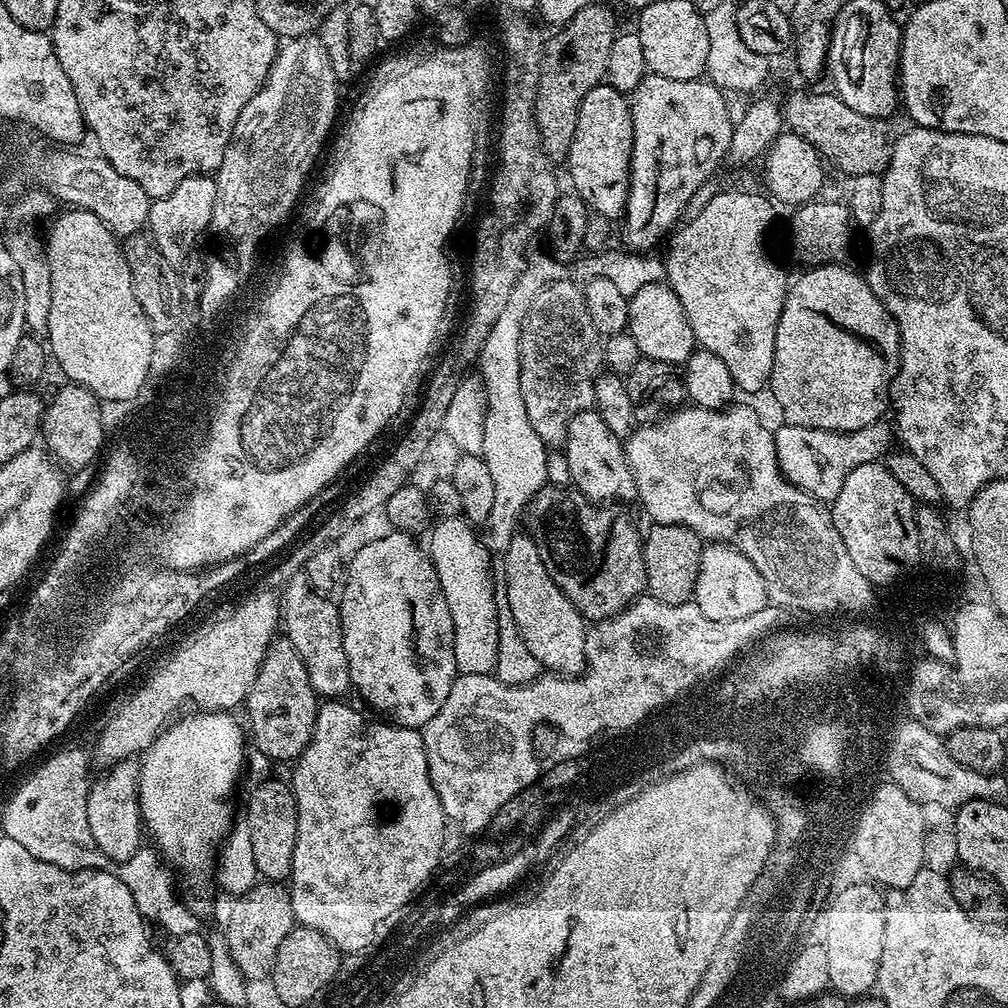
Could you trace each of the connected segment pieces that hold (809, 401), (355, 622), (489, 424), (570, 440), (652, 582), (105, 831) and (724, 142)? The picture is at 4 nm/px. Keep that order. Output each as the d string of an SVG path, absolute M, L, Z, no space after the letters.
M823 264L820 268L808 268L800 277L791 281L788 297L782 306L782 314L778 318L778 330L774 334L774 366L772 367L772 378L770 381L770 393L776 399L780 407L783 423L794 426L806 426L807 428L821 428L831 432L853 432L862 430L862 426L870 426L881 419L880 416L890 404L890 393L892 381L895 380L900 370L900 331L896 320L882 306L880 299L870 290L867 279L856 272L851 272L844 264Z
M394 530L388 537L372 541L354 553L346 564L346 575L338 592L338 607L351 687L360 691L361 698L370 707L385 712L380 714L391 723L420 730L442 710L442 702L446 702L458 673L450 606L446 606L432 557L412 540L415 539L409 533Z
M523 295L514 304L507 303L507 311L500 314L494 326L491 326L478 359L478 375L484 380L488 403L482 457L490 470L494 485L494 505L486 526L486 543L492 558L492 576L506 574L506 549L517 533L518 519L523 513L523 507L533 494L545 487L550 480L549 449L542 442L542 438L534 434L534 426L530 426L530 418L526 418L526 402L522 402L520 343L528 302L529 297Z
M595 410L579 412L574 414L574 418L570 418L562 451L564 451L564 460L568 463L566 475L569 481L574 485L576 491L584 495L587 500L593 502L612 502L608 500L635 501L637 499L634 474L628 468L628 459L624 453L621 437L616 436L614 430L610 430L610 426L606 426L606 422L602 422L599 412Z
M653 523L649 532L645 531L642 536L644 546L644 565L646 566L646 592L658 602L667 604L687 604L696 595L696 583L698 582L698 570L700 559L706 547L705 541L694 530L690 530L681 524L658 524Z
M131 758L119 761L112 768L103 769L100 777L91 781L86 798L86 822L90 822L90 834L102 850L105 861L113 865L125 864L142 847L142 821L140 819L140 760Z
M651 74L630 94L634 142L622 225L624 240L633 253L655 249L652 247L681 223L684 207L727 157L734 116L732 120L724 97L708 78L679 80Z

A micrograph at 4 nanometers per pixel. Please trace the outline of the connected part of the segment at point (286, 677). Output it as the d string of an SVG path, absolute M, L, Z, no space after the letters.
M276 638L267 648L257 677L249 688L247 706L255 751L272 762L299 760L314 734L318 697L310 686L303 658L287 638Z

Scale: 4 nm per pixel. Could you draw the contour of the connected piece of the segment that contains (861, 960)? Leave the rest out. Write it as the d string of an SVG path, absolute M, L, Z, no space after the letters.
M848 888L832 908L830 930L835 934L828 948L831 991L849 998L869 995L876 988L878 966L882 962L882 942L886 938L884 899L877 899L871 888Z

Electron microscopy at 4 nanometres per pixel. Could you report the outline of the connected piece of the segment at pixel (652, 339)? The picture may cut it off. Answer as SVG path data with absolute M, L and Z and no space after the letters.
M667 282L644 285L631 296L626 331L632 335L634 342L638 342L641 357L658 362L682 366L698 348L694 330L690 330L690 322L686 318L686 310L682 310L678 294L674 294Z

